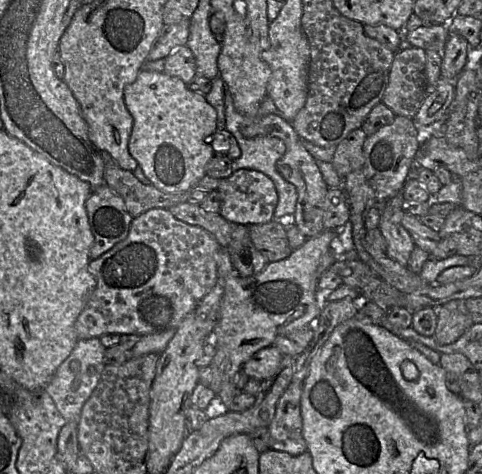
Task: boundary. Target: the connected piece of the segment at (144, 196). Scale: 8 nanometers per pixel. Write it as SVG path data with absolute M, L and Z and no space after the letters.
M101 152L104 161L105 184L124 200L127 211L132 217L153 208L170 208L188 202L192 190L168 193L153 184L143 184L132 171L124 170L107 152Z

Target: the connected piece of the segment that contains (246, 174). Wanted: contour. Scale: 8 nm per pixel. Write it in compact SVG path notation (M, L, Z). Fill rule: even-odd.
M241 168L221 179L217 190L221 195L219 214L222 217L230 222L246 226L264 224L274 219L278 192L274 182L266 174L253 169Z

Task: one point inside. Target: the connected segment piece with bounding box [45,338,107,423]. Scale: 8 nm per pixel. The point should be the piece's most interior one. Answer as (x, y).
(71, 386)

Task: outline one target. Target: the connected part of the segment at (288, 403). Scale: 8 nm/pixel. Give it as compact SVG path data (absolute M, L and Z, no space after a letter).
M291 382L281 396L274 418L268 427L270 449L293 456L307 451L301 414L302 393L303 383Z

